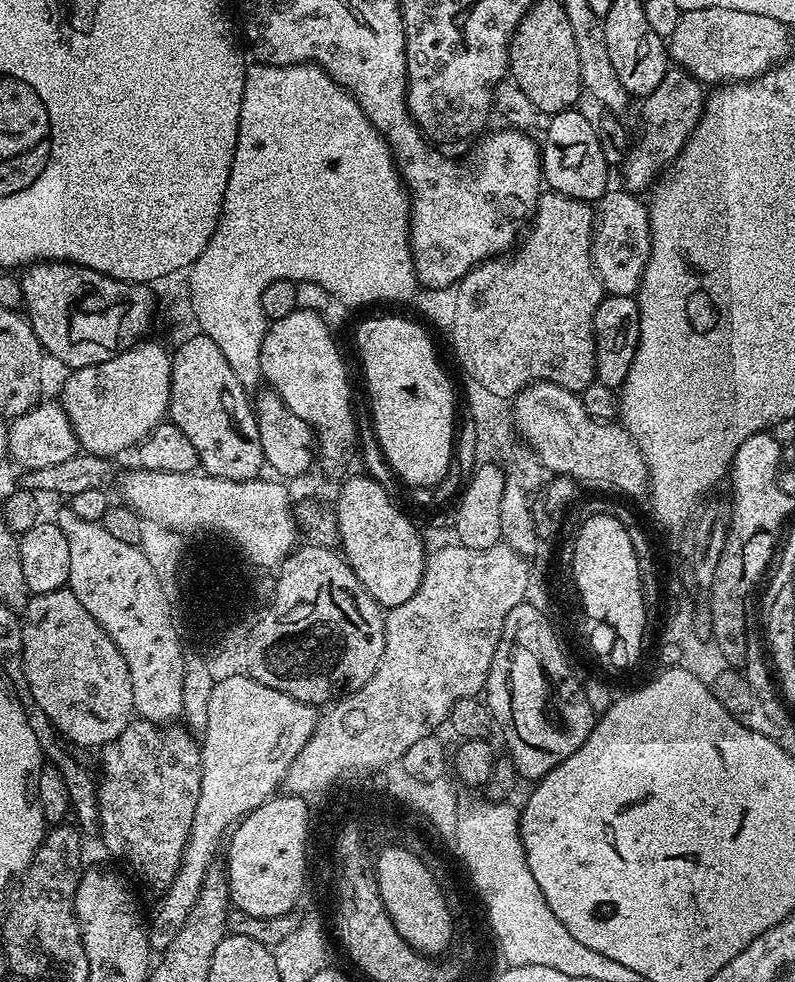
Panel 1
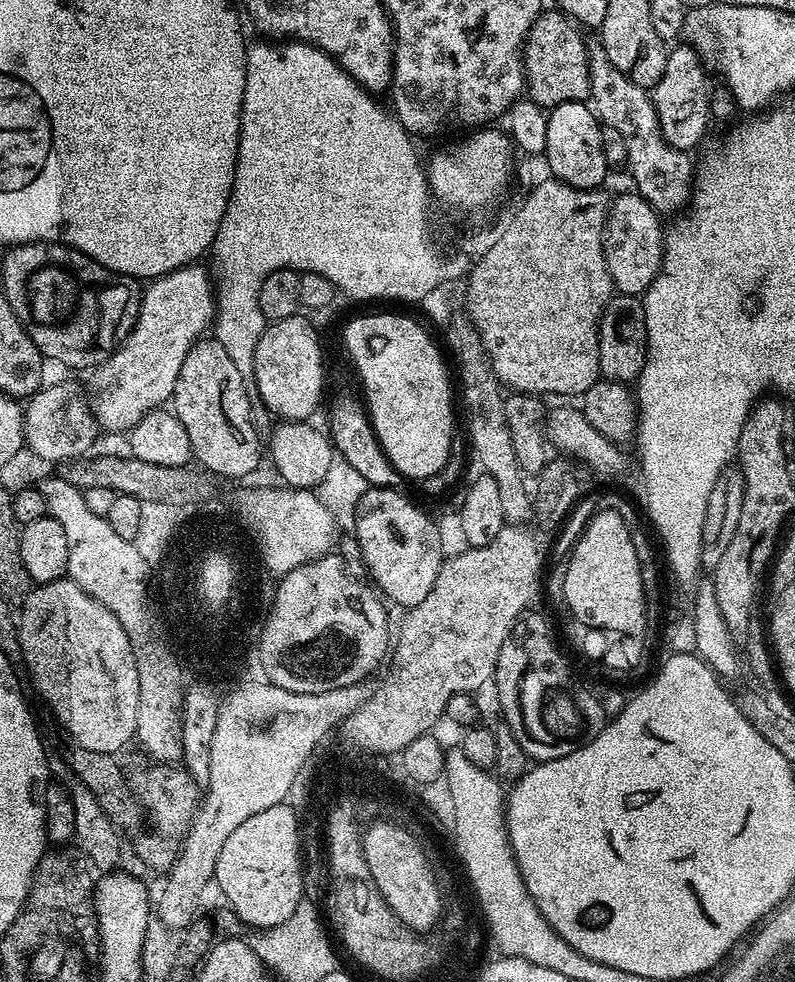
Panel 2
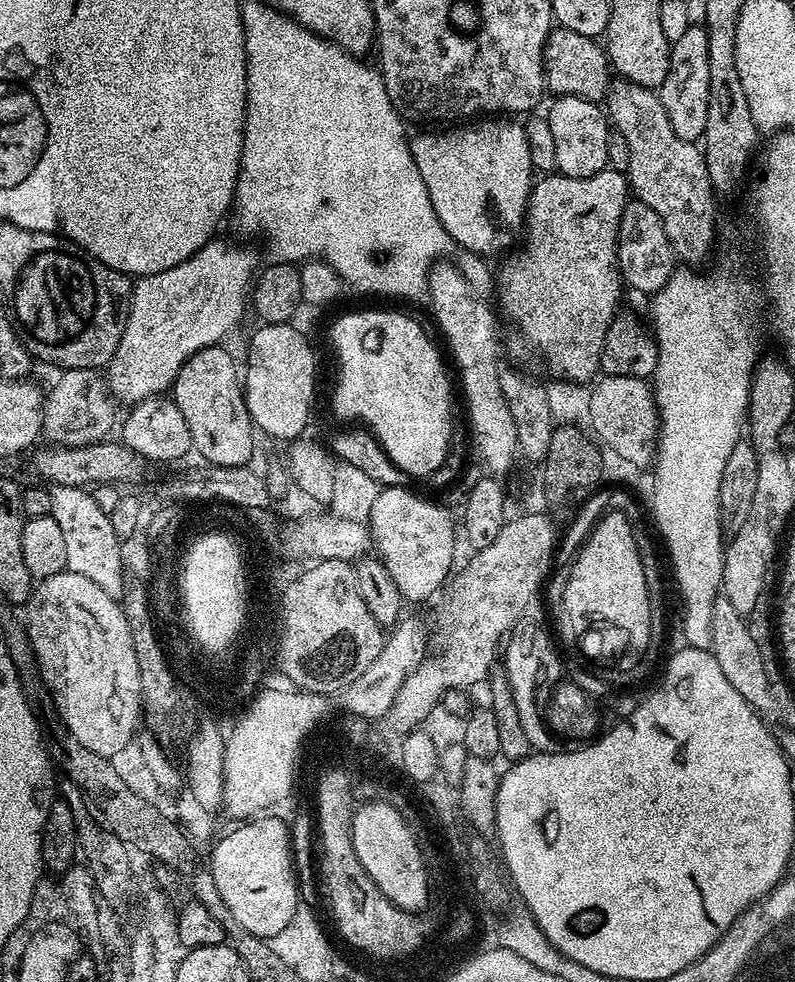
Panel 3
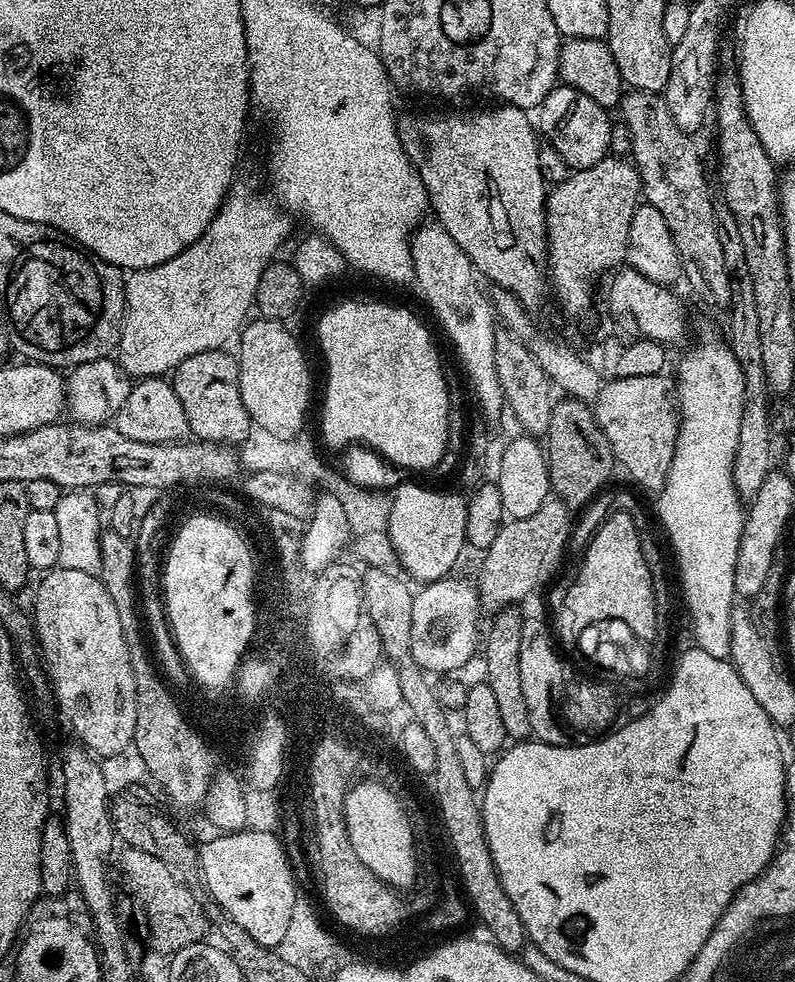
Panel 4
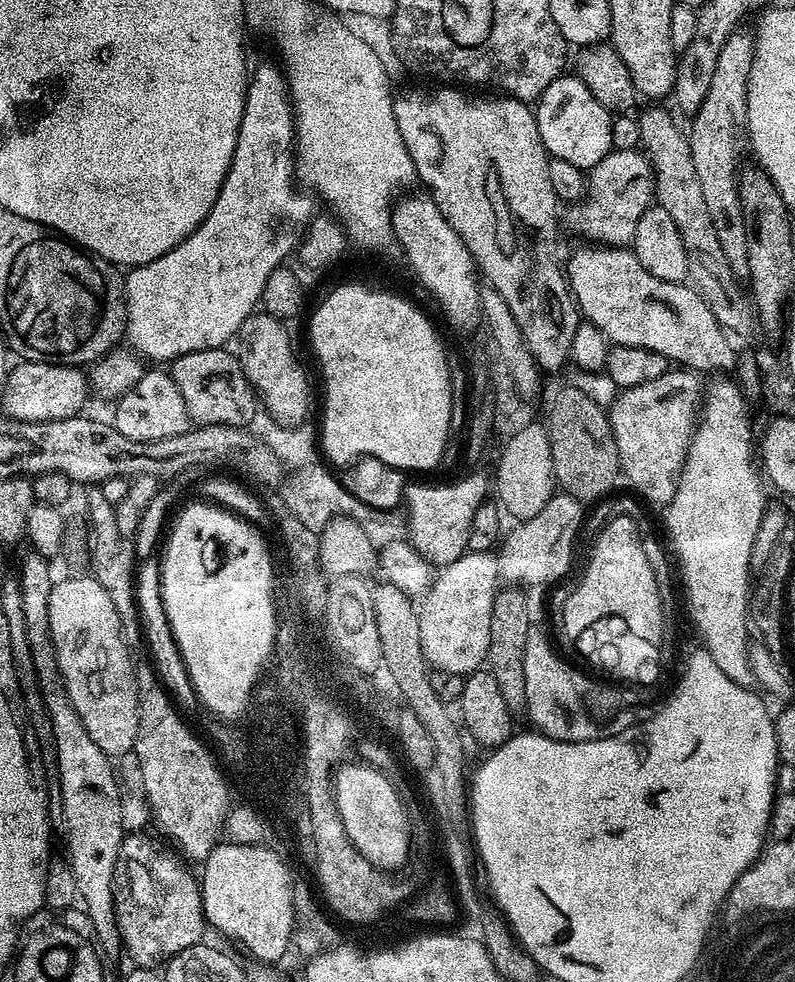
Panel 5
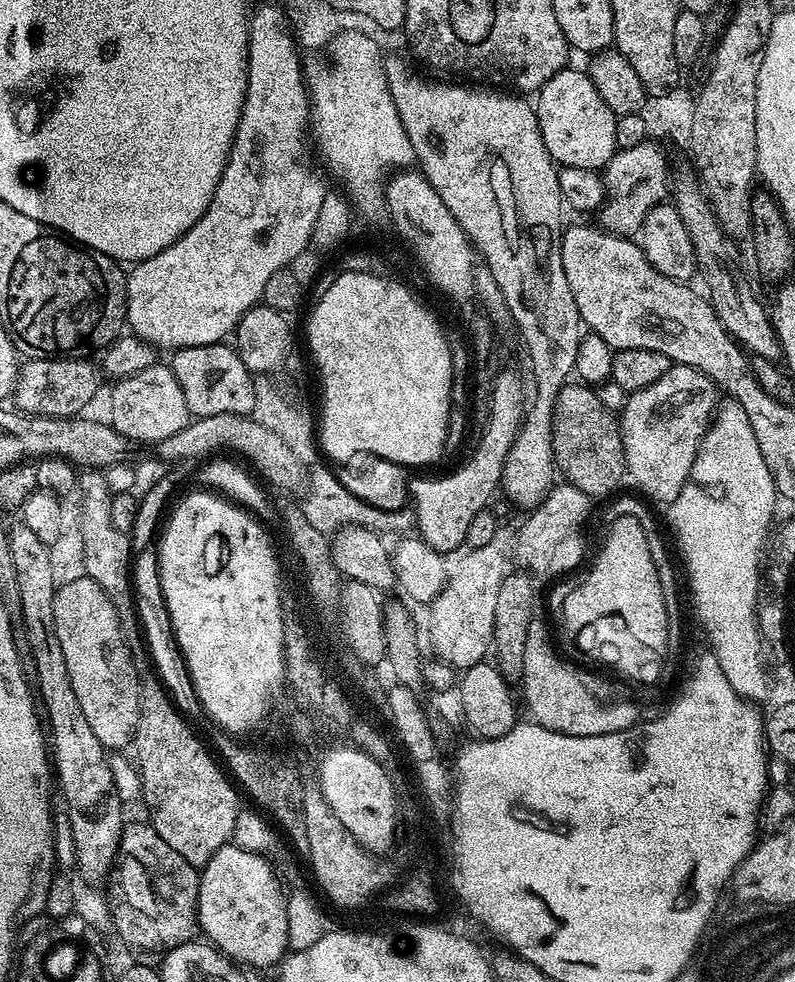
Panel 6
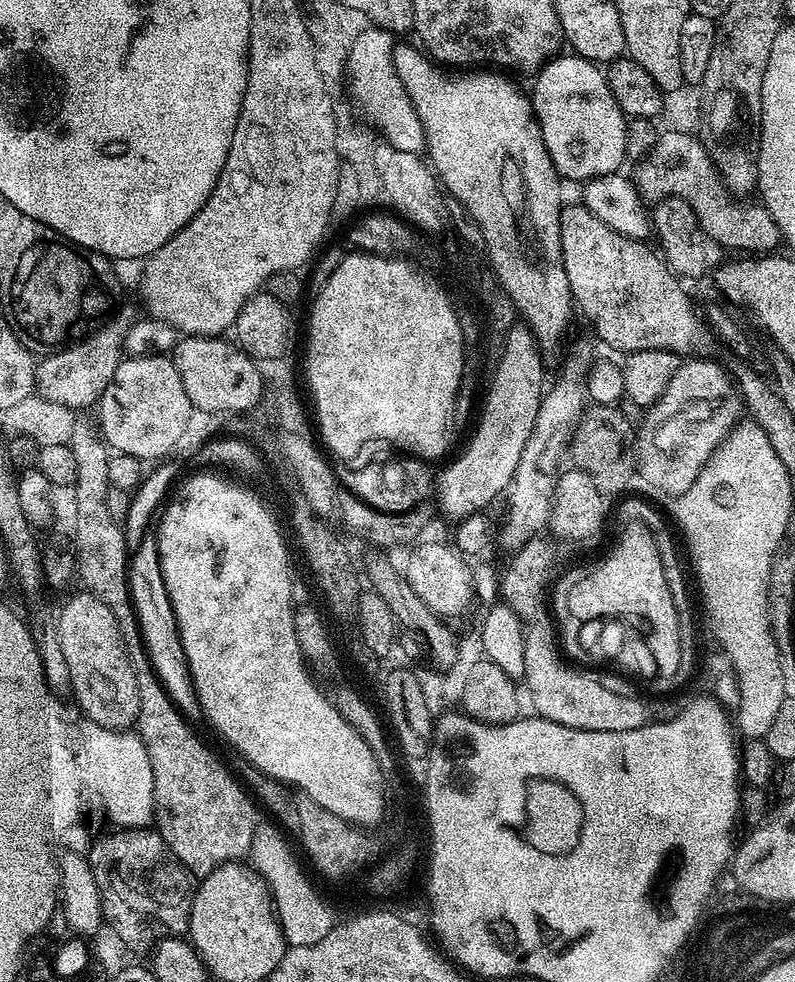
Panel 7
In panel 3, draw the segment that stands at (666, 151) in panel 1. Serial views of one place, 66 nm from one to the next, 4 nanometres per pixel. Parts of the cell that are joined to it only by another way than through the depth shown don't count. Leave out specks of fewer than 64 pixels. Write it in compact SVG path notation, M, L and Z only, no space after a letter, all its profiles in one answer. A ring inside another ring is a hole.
M693 26L682 34L682 38L671 41L670 66L658 95L678 138L699 141L706 130L706 102L710 98L710 50L708 29Z

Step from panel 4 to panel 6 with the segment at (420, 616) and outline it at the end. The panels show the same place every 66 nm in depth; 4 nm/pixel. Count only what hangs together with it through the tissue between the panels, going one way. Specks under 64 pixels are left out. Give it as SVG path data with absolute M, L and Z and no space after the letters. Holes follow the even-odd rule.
M501 523L494 530L494 538L486 546L465 551L460 565L451 569L448 582L430 605L428 628L432 631L435 655L447 661L456 670L463 670L481 663L489 655L494 630L494 609L498 602L498 590L513 571L518 556L518 532Z

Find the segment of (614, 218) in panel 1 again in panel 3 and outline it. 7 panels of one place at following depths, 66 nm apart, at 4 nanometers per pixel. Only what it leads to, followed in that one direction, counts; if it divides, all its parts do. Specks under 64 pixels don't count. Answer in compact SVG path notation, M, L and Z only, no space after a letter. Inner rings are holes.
M633 199L624 208L620 219L620 241L616 243L616 262L625 285L628 284L636 292L655 294L666 286L672 277L678 261L672 251L670 238L666 238L666 230L662 226L662 218L650 210L638 199Z

